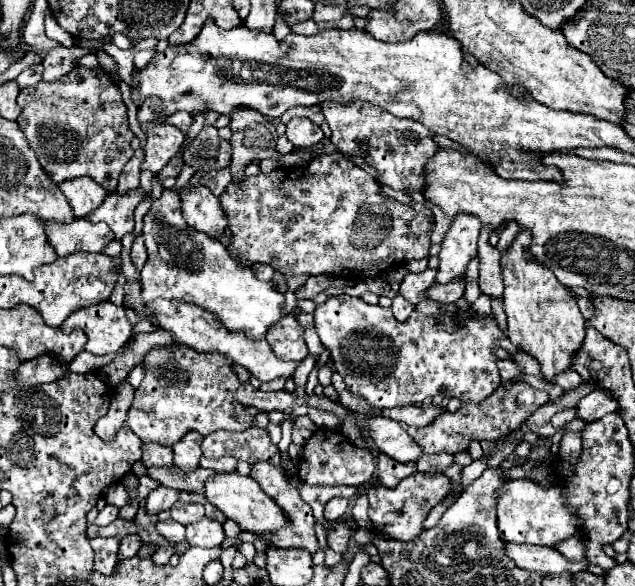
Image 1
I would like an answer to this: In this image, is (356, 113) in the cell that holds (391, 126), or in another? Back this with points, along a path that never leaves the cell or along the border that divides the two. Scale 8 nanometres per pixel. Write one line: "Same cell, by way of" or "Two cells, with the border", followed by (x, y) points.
Same cell, by way of (359, 117)

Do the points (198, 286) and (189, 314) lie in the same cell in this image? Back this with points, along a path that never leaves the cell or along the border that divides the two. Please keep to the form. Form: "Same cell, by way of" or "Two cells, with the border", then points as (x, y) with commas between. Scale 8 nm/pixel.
Two cells, with the border (182, 302), (202, 307), (205, 311), (209, 311), (211, 315), (216, 315), (217, 319), (220, 319), (226, 328), (241, 331)

